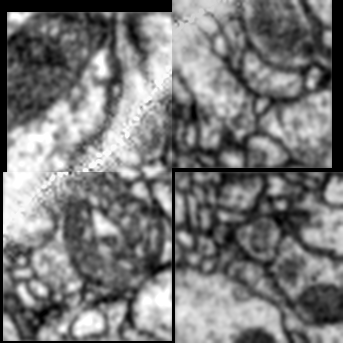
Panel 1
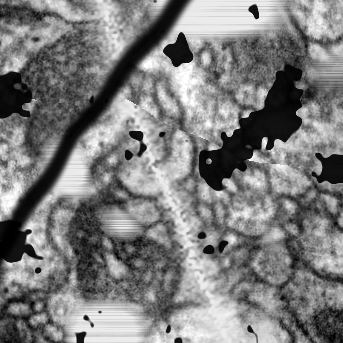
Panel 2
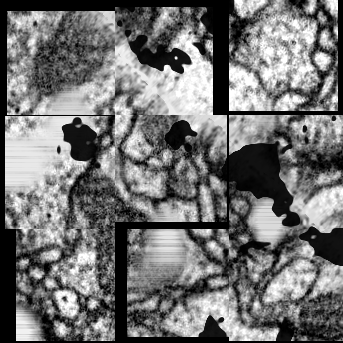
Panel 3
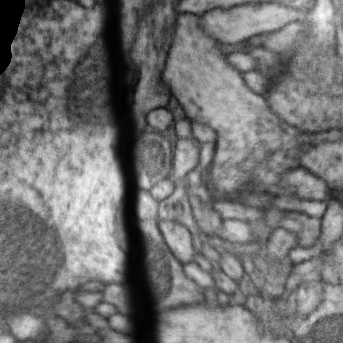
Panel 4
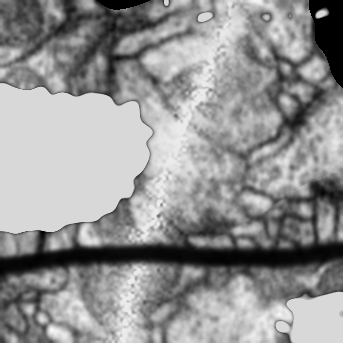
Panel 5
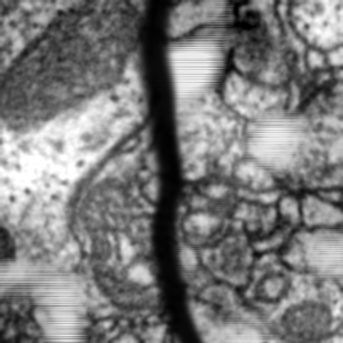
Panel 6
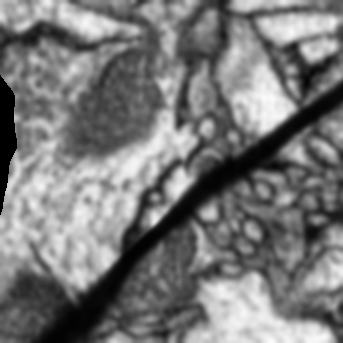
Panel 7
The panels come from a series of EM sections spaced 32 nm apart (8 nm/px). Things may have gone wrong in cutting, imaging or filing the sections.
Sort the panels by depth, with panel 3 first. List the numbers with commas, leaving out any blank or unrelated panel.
3, 7, 5, 4, 6, 1, 2

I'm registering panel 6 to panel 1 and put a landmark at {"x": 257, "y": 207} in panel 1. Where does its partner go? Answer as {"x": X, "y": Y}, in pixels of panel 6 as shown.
{"x": 224, "y": 230}

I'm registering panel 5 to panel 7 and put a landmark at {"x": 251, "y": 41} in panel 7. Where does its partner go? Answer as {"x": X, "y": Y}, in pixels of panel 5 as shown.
{"x": 141, "y": 80}

